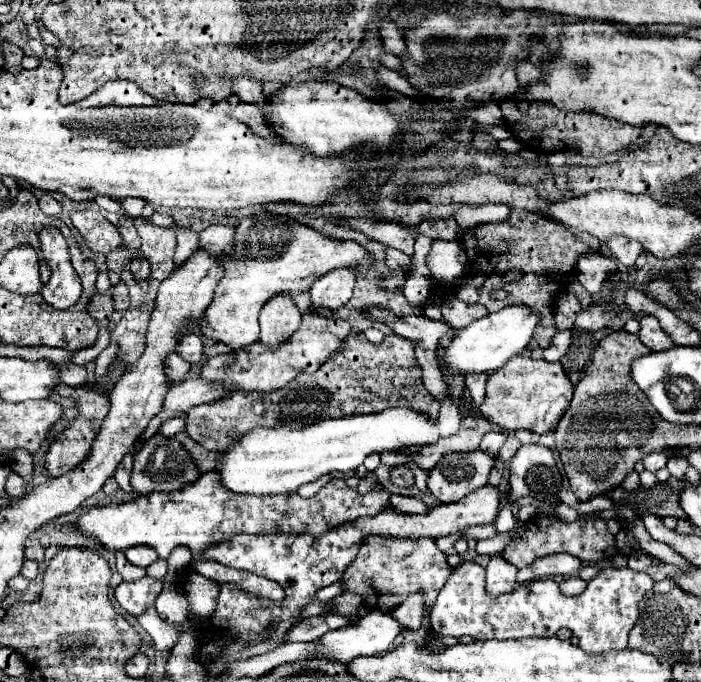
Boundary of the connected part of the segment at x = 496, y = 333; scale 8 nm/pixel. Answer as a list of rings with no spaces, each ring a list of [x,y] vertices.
[[[507,306],[499,312],[473,320],[467,328],[457,330],[447,348],[437,348],[437,360],[443,362],[451,374],[459,374],[463,378],[473,372],[493,372],[501,368],[509,358],[523,352],[523,348],[533,338],[537,322],[539,318],[527,306]]]

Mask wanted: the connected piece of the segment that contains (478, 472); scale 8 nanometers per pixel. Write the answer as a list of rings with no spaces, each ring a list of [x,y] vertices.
[[[480,448],[468,452],[445,454],[429,472],[427,488],[443,502],[455,502],[487,484],[495,460]]]

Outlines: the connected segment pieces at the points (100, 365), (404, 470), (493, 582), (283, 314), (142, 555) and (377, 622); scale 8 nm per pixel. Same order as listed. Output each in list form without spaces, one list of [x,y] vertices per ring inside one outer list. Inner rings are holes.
[[[111,341],[109,343],[109,346],[107,346],[107,348],[105,348],[105,350],[103,350],[101,354],[99,354],[99,356],[95,359],[96,379],[100,379],[100,377],[103,374],[106,374],[107,368],[110,365],[110,363],[113,361],[113,357],[115,357],[116,354],[118,353],[118,350],[119,350],[118,344],[114,341]]]
[[[397,466],[397,468],[393,468],[389,480],[393,480],[393,484],[399,486],[399,488],[409,488],[409,486],[415,484],[413,472],[411,472],[407,466]]]
[[[493,556],[491,562],[487,564],[485,572],[487,572],[485,588],[487,588],[487,594],[491,594],[491,596],[507,594],[517,586],[517,582],[515,582],[517,568],[513,564],[509,564],[507,560],[503,560],[501,556]]]
[[[279,294],[271,296],[261,308],[261,342],[267,346],[277,346],[285,342],[301,324],[301,312],[293,302],[293,296]]]
[[[131,546],[131,548],[127,548],[123,554],[125,554],[125,558],[127,558],[131,564],[143,566],[143,568],[157,560],[157,552],[155,552],[153,548],[149,548],[149,546]]]
[[[371,610],[367,616],[363,616],[357,624],[351,624],[347,628],[337,628],[331,630],[327,634],[323,634],[321,638],[315,640],[315,656],[311,658],[325,658],[325,660],[341,660],[341,662],[349,662],[355,656],[377,656],[387,652],[387,648],[391,648],[393,640],[405,630],[405,626],[401,626],[389,612],[375,612]]]

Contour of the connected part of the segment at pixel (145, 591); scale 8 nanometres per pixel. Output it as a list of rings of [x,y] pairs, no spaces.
[[[141,578],[135,582],[121,582],[115,588],[115,600],[119,602],[119,606],[131,614],[131,616],[139,616],[145,612],[147,606],[155,604],[155,598],[159,596],[159,592],[163,590],[163,582],[155,580],[155,578]]]

